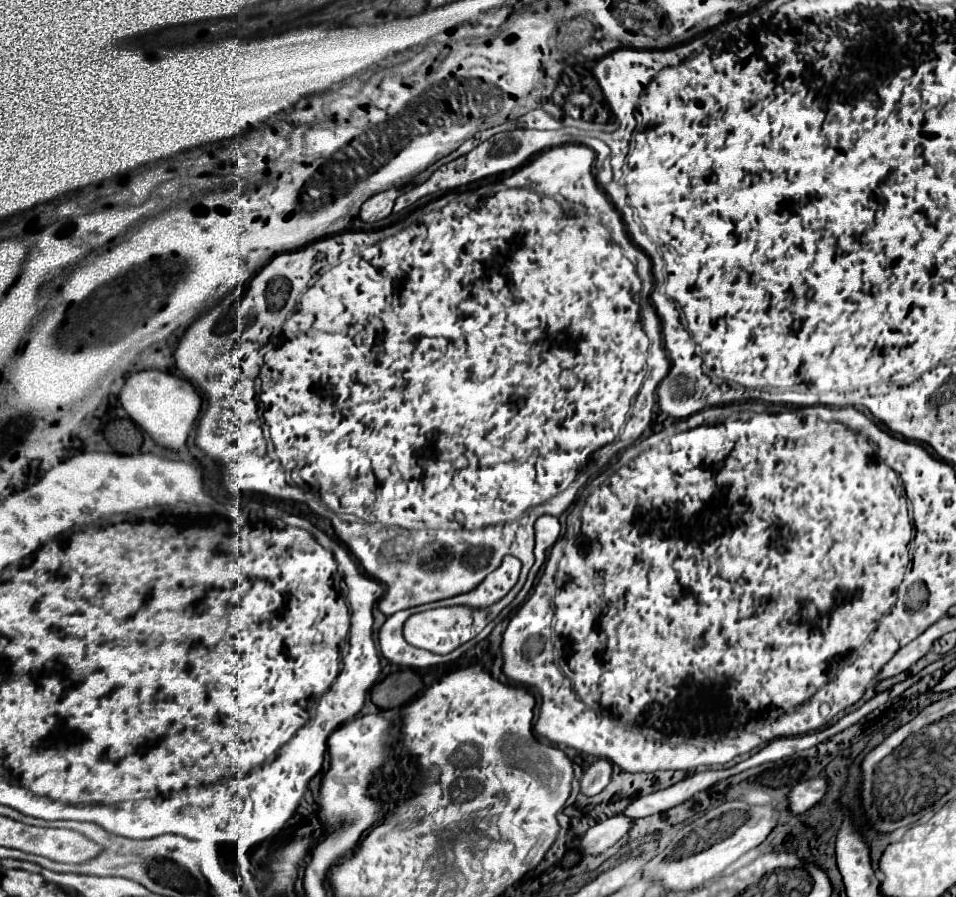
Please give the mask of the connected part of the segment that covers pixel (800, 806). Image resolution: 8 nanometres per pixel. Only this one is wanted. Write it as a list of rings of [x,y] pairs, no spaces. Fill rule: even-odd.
[[[816,777],[816,779],[808,779],[798,783],[792,793],[788,795],[788,803],[790,803],[790,811],[792,813],[804,813],[810,807],[814,807],[816,803],[822,801],[822,797],[828,791],[830,781],[826,777]]]

